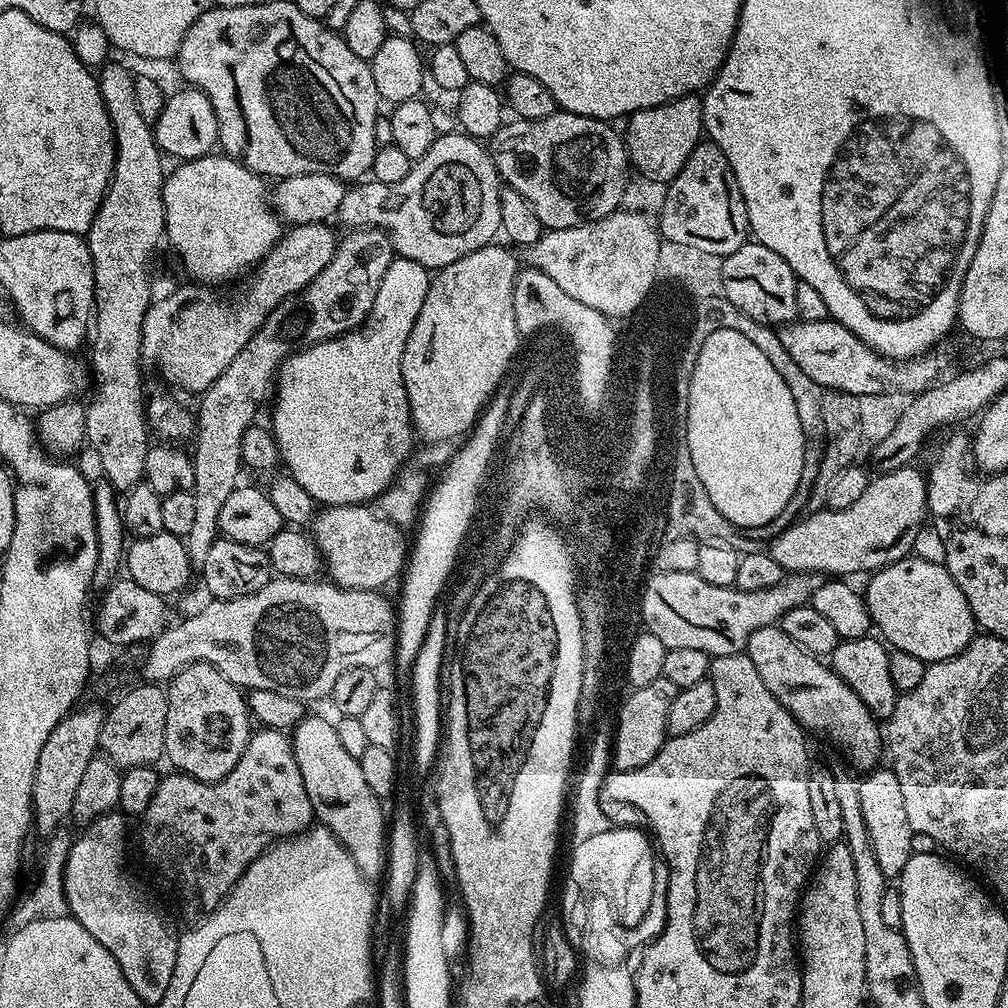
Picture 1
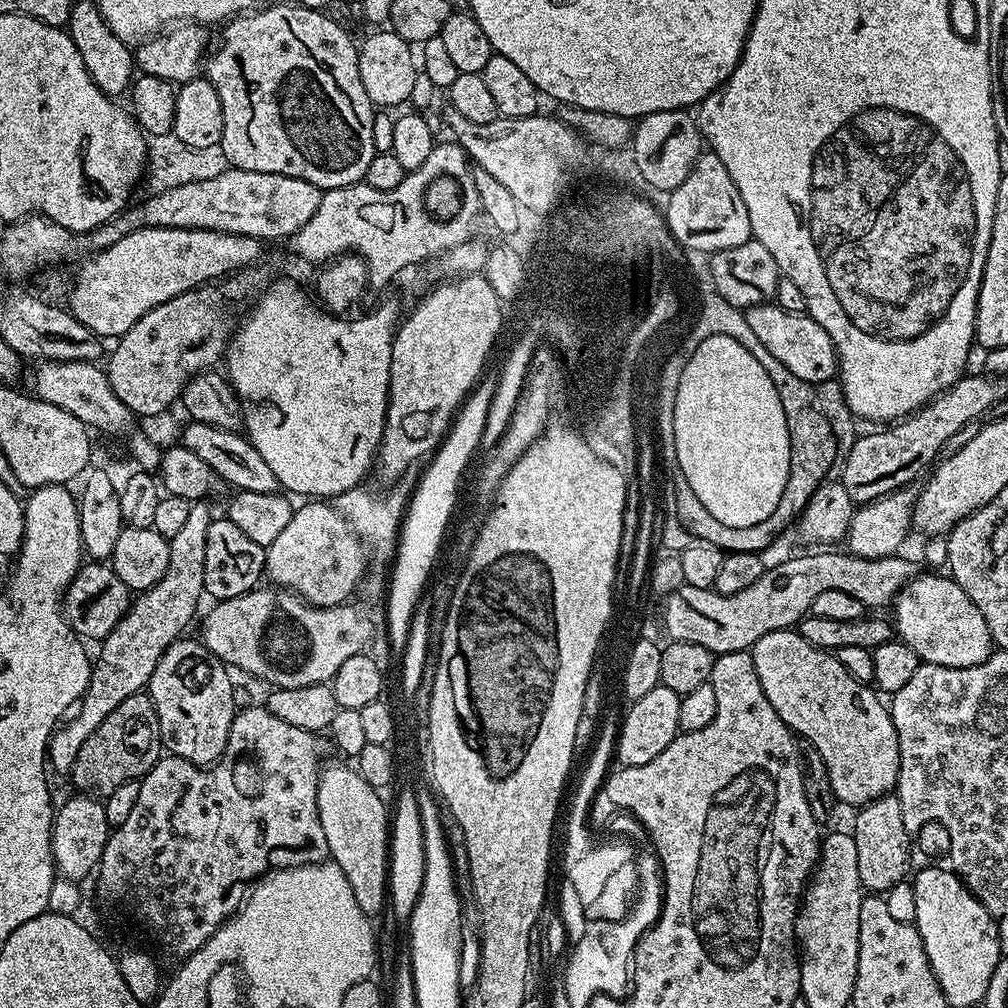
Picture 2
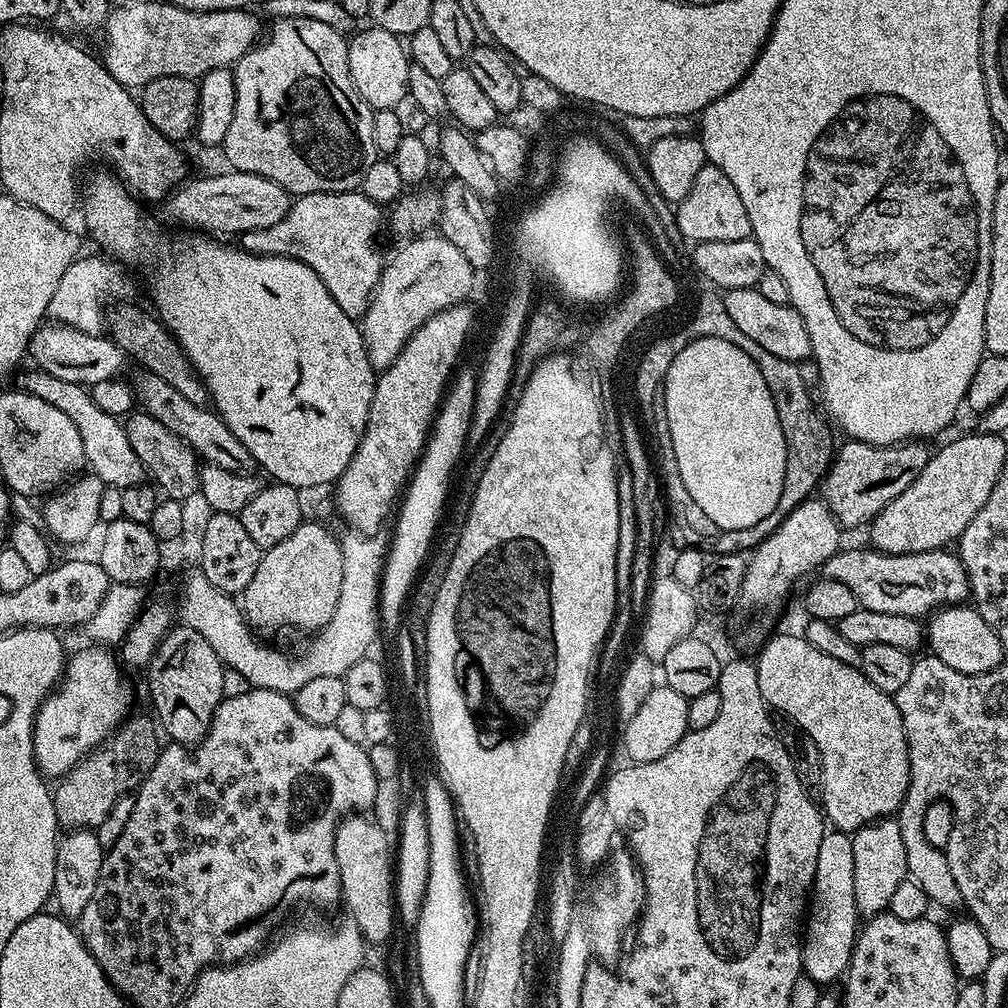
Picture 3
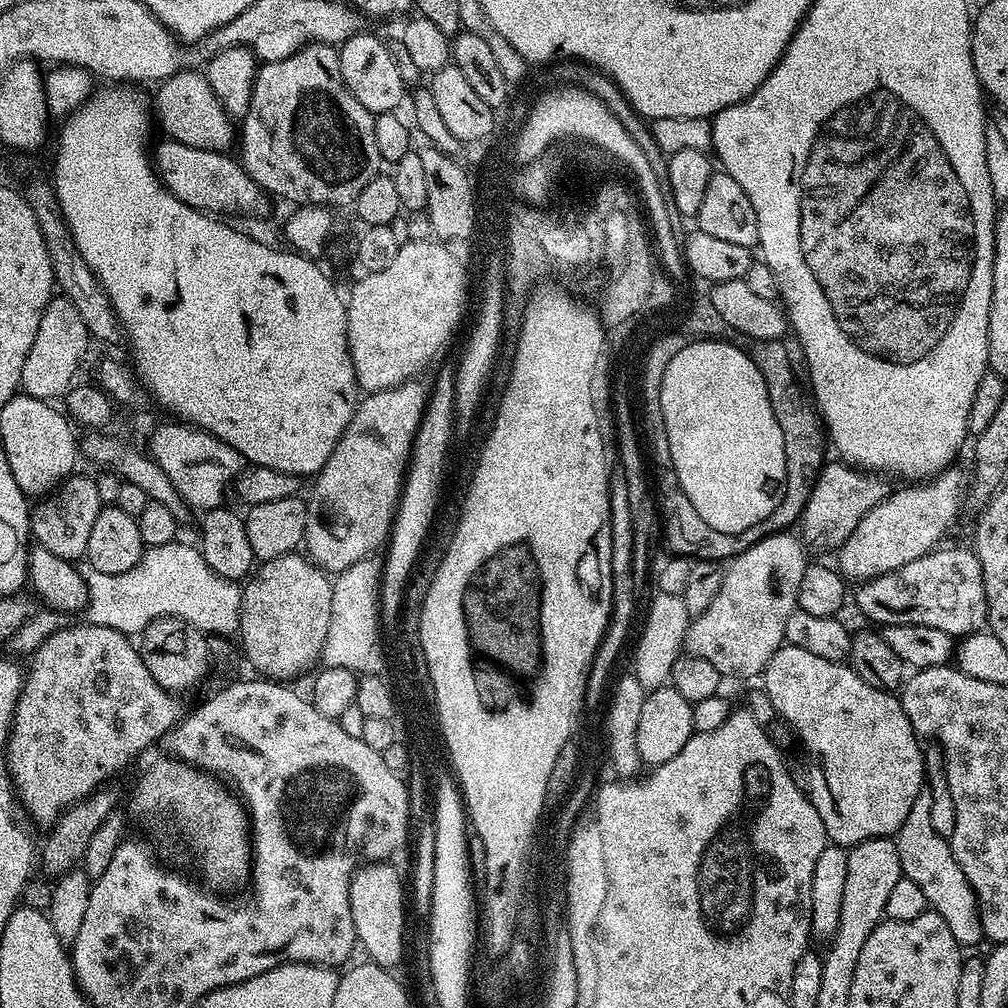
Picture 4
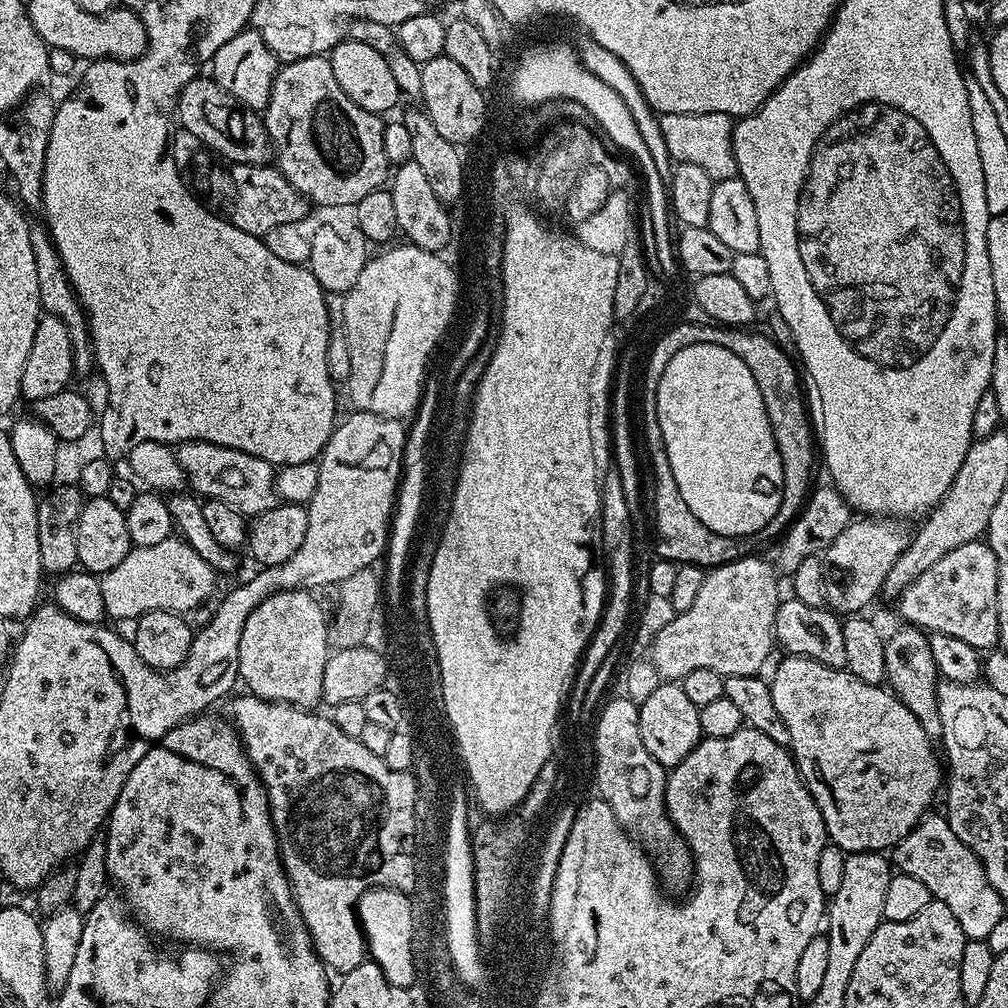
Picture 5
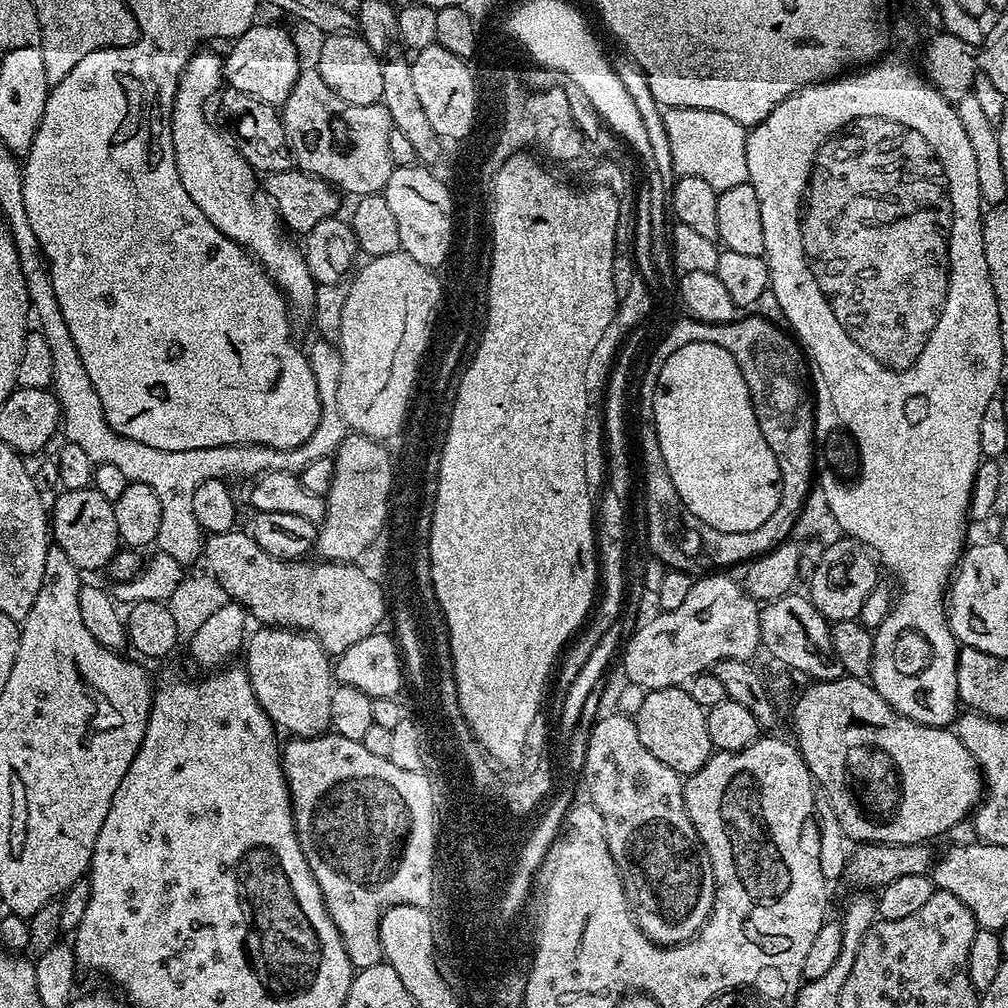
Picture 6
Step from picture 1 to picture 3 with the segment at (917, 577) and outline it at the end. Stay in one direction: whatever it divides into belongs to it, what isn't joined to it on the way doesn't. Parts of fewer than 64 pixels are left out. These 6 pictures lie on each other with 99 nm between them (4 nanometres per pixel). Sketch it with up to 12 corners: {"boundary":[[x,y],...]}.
{"boundary":[[972,606],[927,621],[931,655],[963,676],[994,670],[1006,656]]}

